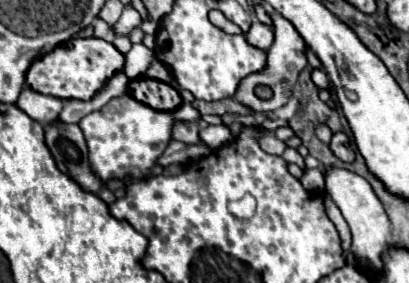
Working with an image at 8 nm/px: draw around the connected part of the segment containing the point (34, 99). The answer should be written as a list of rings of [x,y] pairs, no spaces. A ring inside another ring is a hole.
[[[24,84],[16,106],[18,106],[22,112],[26,112],[32,120],[36,120],[36,122],[40,122],[42,126],[46,126],[46,124],[50,124],[52,120],[56,120],[56,116],[60,114],[60,110],[62,110],[64,104],[62,104],[60,98],[44,96],[44,94],[32,90],[28,84]]]

